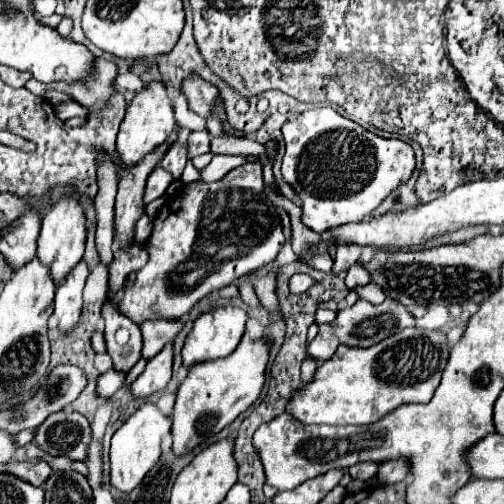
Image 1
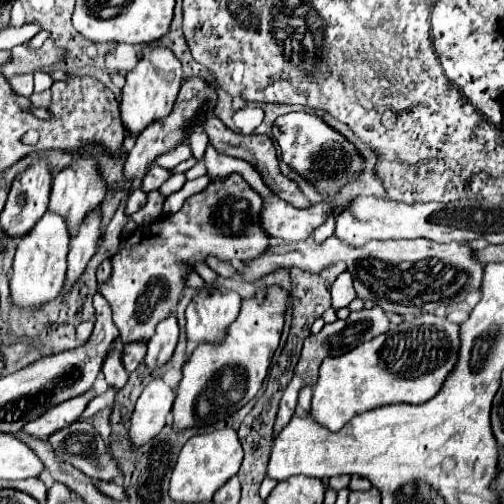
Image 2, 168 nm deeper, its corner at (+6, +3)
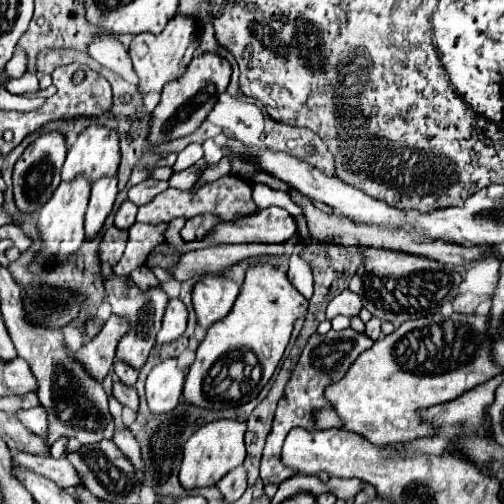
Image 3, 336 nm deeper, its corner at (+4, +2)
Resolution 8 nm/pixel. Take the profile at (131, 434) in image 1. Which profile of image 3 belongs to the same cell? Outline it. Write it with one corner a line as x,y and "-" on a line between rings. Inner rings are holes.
165,359
163,363
155,365
147,377
147,405
151,413
161,415
177,407
181,391
183,391
183,373
177,367
175,359

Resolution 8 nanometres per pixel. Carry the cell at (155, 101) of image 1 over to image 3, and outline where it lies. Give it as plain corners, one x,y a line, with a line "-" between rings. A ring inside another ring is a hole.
179,13
171,19
171,23
167,23
167,27
159,35
153,35
153,33
135,35
131,41
129,53
133,59
133,69
139,77
139,83
137,83
139,93
141,95
147,95
151,91
161,93
167,83
177,81
185,73
187,65
191,63
191,59
197,51
197,45
199,45
199,41
197,41
197,29
195,29
193,19
183,17

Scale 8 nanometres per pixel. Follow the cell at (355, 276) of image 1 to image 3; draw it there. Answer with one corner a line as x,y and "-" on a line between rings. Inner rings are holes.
345,289
337,297
333,297
333,301
327,305
327,319
333,319
337,315
347,315
347,317
357,315
361,311
361,307
363,307
363,303
361,303
359,295

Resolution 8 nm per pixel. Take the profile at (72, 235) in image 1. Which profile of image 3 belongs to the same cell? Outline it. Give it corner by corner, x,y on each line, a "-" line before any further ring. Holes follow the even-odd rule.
91,125
67,151
61,179
71,183
81,175
89,183
95,183
99,177
115,177
119,157
117,133
101,125

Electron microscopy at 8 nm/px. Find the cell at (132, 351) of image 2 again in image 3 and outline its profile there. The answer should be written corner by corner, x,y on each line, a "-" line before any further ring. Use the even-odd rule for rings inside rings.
117,361
115,363
115,375
117,375
119,381
123,381
125,385
131,385
131,387
137,381
137,369
131,367
131,365
127,365
125,361

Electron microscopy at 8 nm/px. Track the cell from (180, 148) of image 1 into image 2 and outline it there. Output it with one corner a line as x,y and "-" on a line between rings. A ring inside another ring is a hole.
155,166
153,170
149,170
149,172
147,172
147,176
145,176
145,178
143,178
143,182
141,182
143,192
159,190
159,186
161,186
161,184
163,184
163,182
165,182
169,176
171,176
171,172
169,172
169,170

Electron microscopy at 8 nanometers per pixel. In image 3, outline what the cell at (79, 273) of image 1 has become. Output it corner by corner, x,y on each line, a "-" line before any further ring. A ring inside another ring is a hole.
105,177
95,181
95,185
91,187
91,197
85,213
85,241
93,241
99,235
107,215
113,209
115,197
117,197
117,177

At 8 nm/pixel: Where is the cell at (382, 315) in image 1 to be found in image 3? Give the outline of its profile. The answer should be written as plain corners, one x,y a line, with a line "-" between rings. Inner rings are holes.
347,327
343,331
329,331
325,335
313,333
311,339
307,341
301,359
295,367
295,371
291,373
291,379
285,387
285,395
283,399
279,399
277,411
275,411
275,419
273,419
273,429
267,437
265,449
263,449
263,457
261,457
261,479
265,483
277,483
283,481
285,475
285,467
279,461
279,453
283,447
283,441
287,437
287,433
291,431
291,427
299,427
303,425
305,429
313,429
313,421
311,421
311,409
319,409
319,407
329,407
323,401
323,389
329,385
329,381
339,381
339,377
343,377
347,365
351,365
351,361
355,361
355,357
369,349
373,345
373,339
363,331
363,333
355,333
355,329

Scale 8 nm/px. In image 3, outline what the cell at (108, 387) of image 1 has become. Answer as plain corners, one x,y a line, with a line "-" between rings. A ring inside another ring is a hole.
27,409
27,413
19,413
19,421
33,431
35,435
47,437
47,429
49,429
49,419
47,419
47,411
45,409

